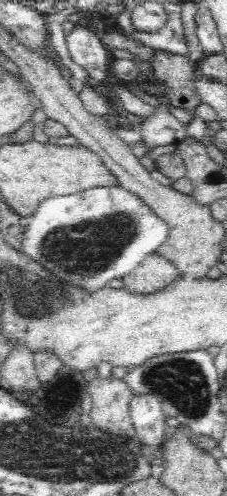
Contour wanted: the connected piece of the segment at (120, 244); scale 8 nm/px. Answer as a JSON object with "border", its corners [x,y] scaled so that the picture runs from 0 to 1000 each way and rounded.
{"border":[[[515,373],[436,375],[181,405],[106,448],[88,502],[269,563],[383,579],[392,587],[427,587],[493,563],[577,550],[731,486],[736,472],[740,462],[718,446],[590,393]]]}

